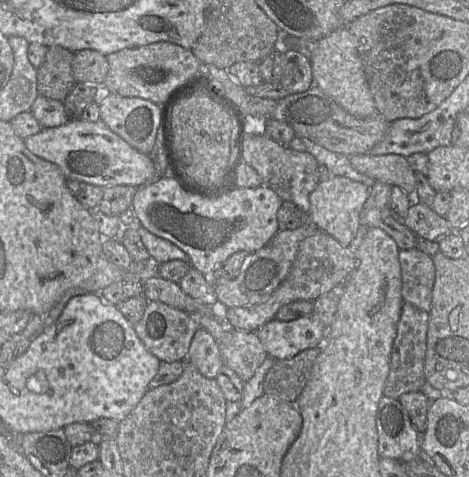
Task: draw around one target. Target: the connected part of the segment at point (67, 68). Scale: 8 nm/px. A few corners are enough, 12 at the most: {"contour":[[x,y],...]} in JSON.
{"contour":[[48,47],[38,94],[64,101],[76,85],[74,53]]}

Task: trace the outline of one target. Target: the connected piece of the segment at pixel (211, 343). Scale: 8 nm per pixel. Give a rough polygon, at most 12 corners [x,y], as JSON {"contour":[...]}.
{"contour":[[204,328],[186,360],[209,379],[223,366],[219,345]]}

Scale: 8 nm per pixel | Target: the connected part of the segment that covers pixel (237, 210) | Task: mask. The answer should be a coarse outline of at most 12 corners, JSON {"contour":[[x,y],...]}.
{"contour":[[170,177],[138,190],[139,224],[205,277],[280,231],[266,186],[214,199]]}

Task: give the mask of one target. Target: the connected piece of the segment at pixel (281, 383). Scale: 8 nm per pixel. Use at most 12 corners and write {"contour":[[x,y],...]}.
{"contour":[[319,353],[277,359],[264,393],[296,403]]}

